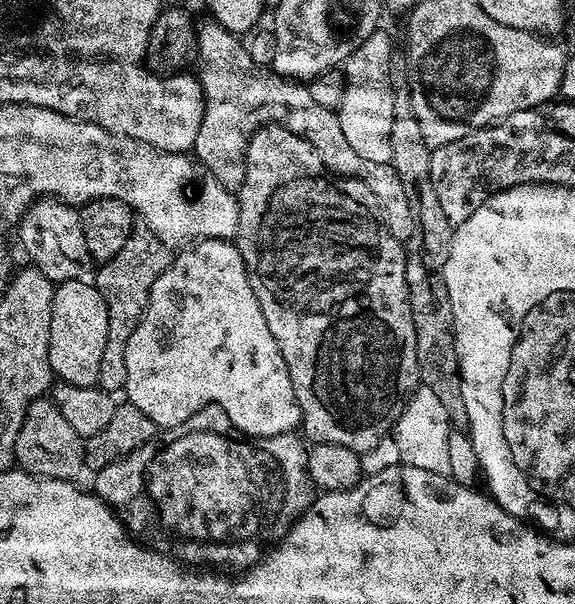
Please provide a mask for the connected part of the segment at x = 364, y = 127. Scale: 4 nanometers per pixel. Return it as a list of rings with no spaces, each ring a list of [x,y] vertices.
[[[383,31],[372,33],[362,47],[358,47],[346,58],[342,66],[344,70],[344,90],[342,91],[342,103],[338,110],[338,116],[342,123],[342,135],[346,135],[350,147],[354,152],[362,155],[362,159],[370,159],[374,163],[391,162],[390,131],[394,120],[394,95],[392,94],[391,73],[394,70],[392,63],[392,37]]]

